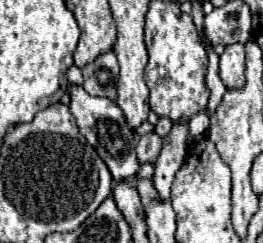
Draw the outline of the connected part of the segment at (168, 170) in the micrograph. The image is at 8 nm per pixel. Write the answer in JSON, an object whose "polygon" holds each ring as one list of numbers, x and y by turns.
{"polygon":[[179,123,179,127,171,127,171,131,163,139,163,149,159,153,159,159,155,163,155,175,153,183,159,191,161,199,169,199,171,183,175,179,177,169,183,165,183,159,187,157,189,149,189,123]]}

